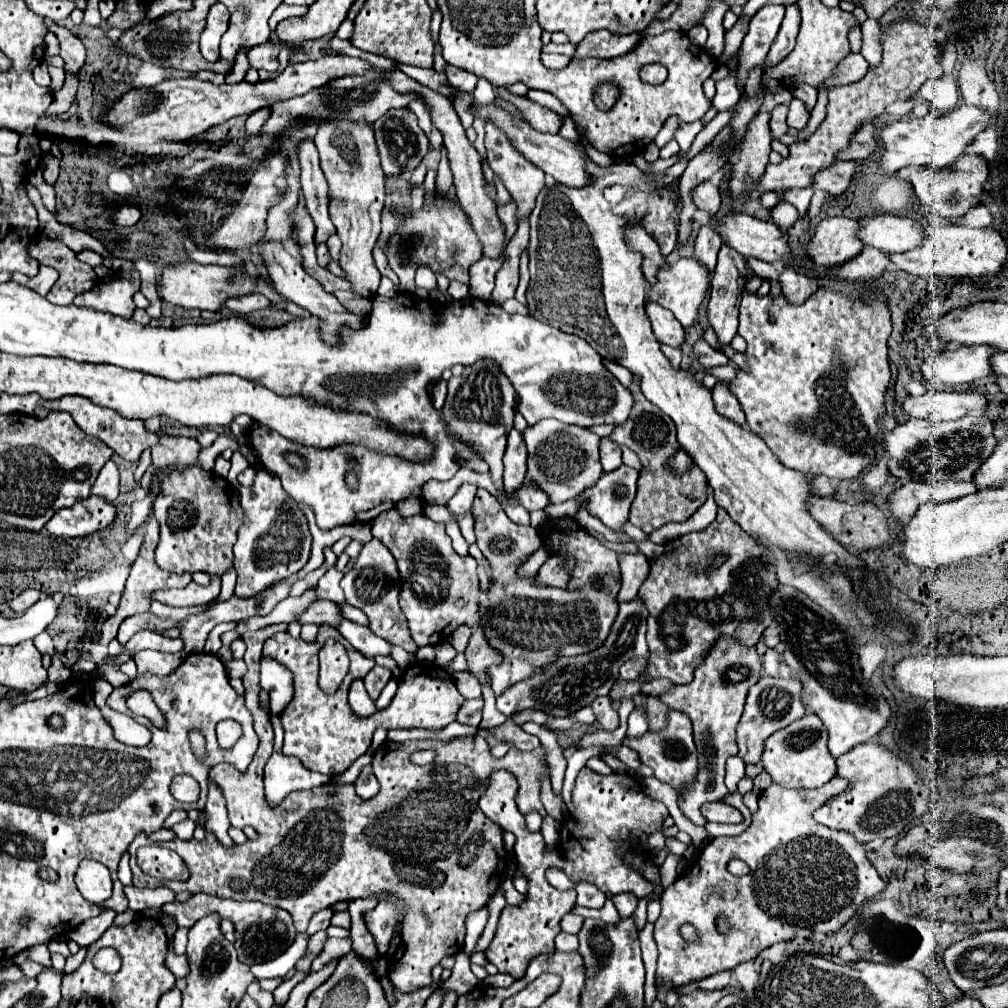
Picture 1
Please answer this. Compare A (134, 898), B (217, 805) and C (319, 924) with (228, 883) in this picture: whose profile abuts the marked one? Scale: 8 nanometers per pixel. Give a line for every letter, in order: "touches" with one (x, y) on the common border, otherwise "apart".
A: touches (169, 888)
B: touches (223, 797)
C: touches (313, 914)

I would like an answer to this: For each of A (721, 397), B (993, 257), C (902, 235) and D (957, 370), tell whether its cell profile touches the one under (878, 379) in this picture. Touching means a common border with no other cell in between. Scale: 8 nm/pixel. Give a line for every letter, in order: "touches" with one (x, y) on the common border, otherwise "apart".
A: touches (739, 405)
B: touches (888, 258)
C: touches (875, 248)
D: apart

